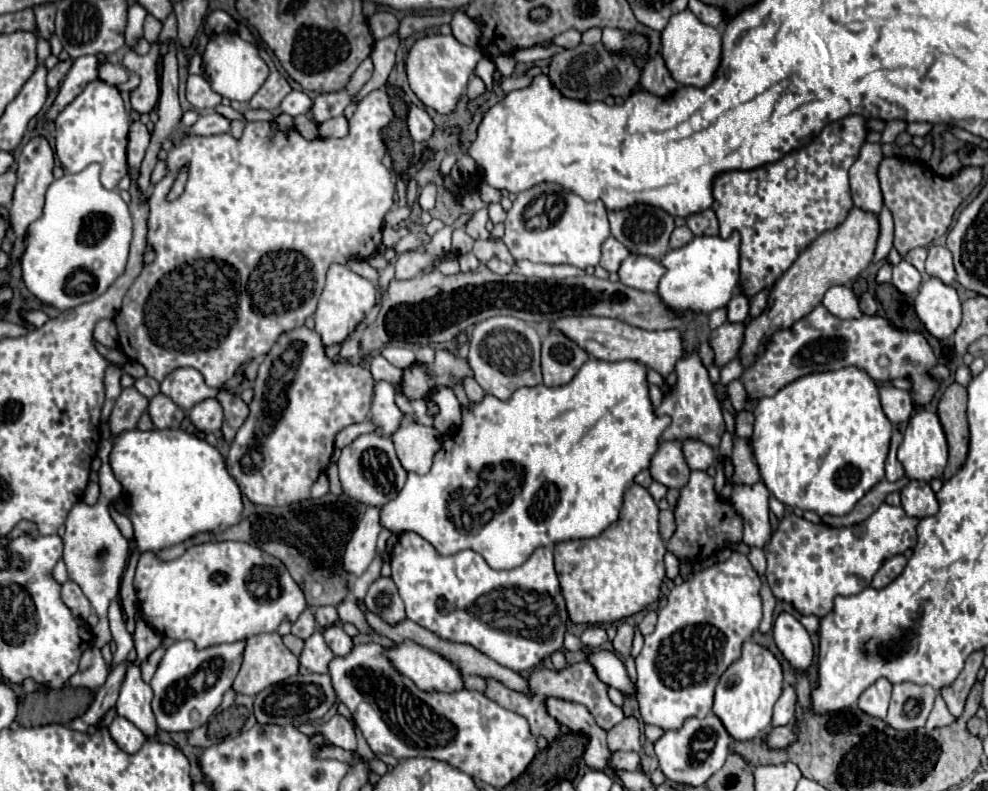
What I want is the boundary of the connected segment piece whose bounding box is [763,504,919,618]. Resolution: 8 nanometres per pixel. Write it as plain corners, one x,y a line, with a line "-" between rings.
881,504
867,520
863,520
855,526
847,526
847,528
829,528
825,524
807,522
805,518
799,518
795,514
787,514
779,522
777,530
771,534
769,542
763,548
767,562
769,562
767,574
765,574
769,588
775,594
775,598
793,604
793,608
799,614
815,614
821,618
821,616
829,614
829,610
833,610
835,596
859,594
861,590
865,590
871,584
875,572
881,568
881,564
885,560
913,548
917,544
917,532
915,532
917,522
919,520
907,516
901,506
889,506
889,504

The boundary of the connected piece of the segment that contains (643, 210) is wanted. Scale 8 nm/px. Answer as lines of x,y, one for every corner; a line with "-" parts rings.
633,204
625,210
611,210
609,212
609,222
611,222
611,234
629,248
633,254
645,254
655,260
661,260
669,252
669,236
675,228
673,216
667,214
665,210
649,204

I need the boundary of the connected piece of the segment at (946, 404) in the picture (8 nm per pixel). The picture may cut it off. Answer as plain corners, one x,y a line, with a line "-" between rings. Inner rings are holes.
953,382
945,388
937,404
937,416
941,420
947,446
949,446
949,464
945,468
945,480
949,480
965,462
969,448
969,426
967,426
967,388

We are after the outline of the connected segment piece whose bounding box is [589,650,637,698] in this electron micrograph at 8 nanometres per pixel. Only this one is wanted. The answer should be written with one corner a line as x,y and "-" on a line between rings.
595,650
595,652
589,654
589,664
593,666
597,678
601,678
601,682
607,684
609,688
619,690
621,694
625,694
629,698
637,696
637,686
629,678
623,660
615,652

